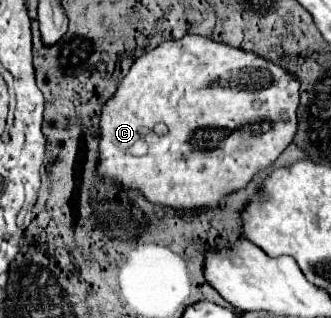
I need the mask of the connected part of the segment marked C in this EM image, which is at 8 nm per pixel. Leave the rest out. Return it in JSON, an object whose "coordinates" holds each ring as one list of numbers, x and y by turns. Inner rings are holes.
{"coordinates":[[187,34,185,38,177,42,163,42,155,50,145,52,135,60,129,74,119,84,115,96,105,104,101,114,101,140,99,140,99,154,101,162,97,166,97,174,105,176,105,180,119,182,121,188,135,188,145,194,149,202,165,204,173,208,211,208,215,206,223,196,243,188,259,170,271,166,277,156,291,144,297,132,297,108,299,108,299,80,295,80,293,74,279,68,277,64,271,64,269,60,263,60,261,56,255,56,255,52,247,52,241,48,231,48,227,44,215,42,205,36]]}

